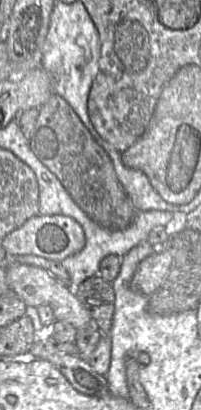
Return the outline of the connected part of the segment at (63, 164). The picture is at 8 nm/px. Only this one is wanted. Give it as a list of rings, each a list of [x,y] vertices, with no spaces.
[[[52,95],[38,108],[38,117],[28,143],[38,160],[57,177],[73,201],[96,224],[117,231],[126,229],[133,222],[138,211],[119,182],[111,158],[95,142],[89,130],[63,98]]]

